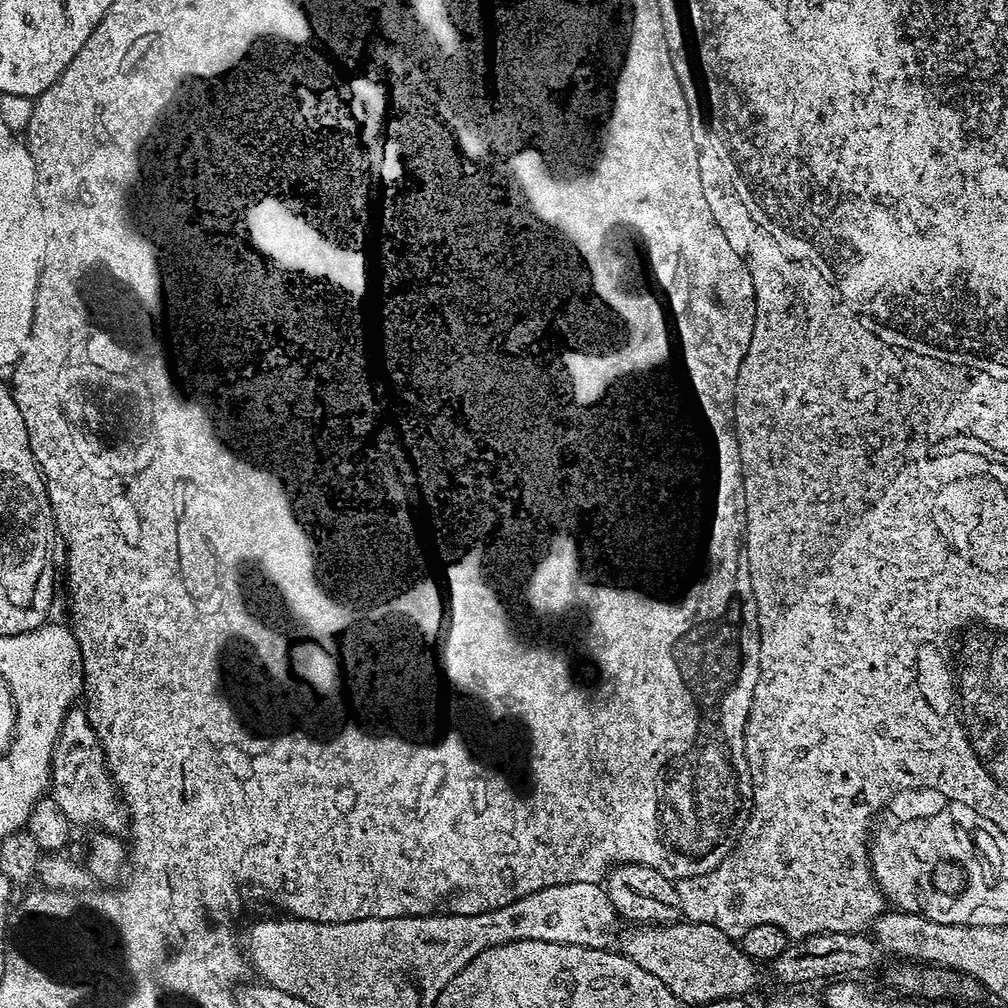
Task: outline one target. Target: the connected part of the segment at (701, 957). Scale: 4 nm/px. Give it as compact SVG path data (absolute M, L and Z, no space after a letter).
M675 922L670 924L643 924L628 926L618 936L618 948L642 970L662 978L666 986L686 1006L707 1006L715 1000L744 998L756 988L760 976L755 960L741 950L733 937L722 934L718 926Z

